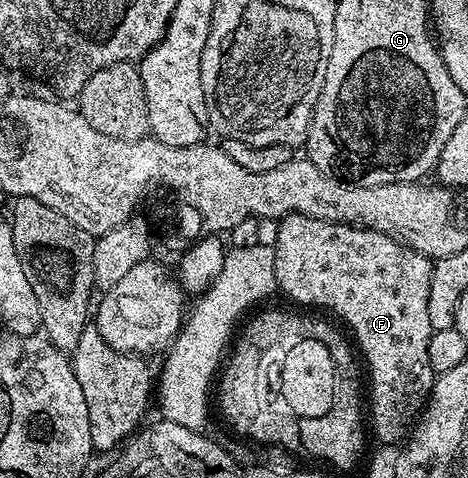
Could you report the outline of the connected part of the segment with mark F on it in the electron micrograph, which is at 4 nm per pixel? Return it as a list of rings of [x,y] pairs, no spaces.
[[[293,212],[282,217],[277,227],[273,247],[278,291],[299,304],[328,308],[351,327],[362,359],[374,369],[375,422],[370,431],[383,446],[406,441],[437,379],[429,362],[432,261],[384,232],[354,224],[334,224]]]

